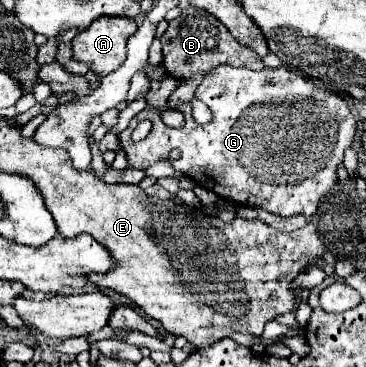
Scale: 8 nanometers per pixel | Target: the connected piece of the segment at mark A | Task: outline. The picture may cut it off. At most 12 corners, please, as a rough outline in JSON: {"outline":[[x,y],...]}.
{"outline":[[103,16],[73,38],[73,60],[107,76],[135,30]]}

